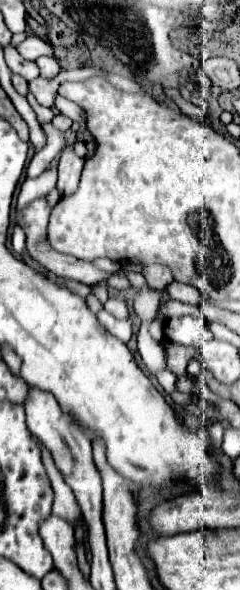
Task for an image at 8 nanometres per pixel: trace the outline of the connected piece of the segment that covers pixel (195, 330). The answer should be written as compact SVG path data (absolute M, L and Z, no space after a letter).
M203 316L169 318L163 326L163 332L167 340L183 346L195 346L195 348L203 348L203 342L209 342L213 338Z

